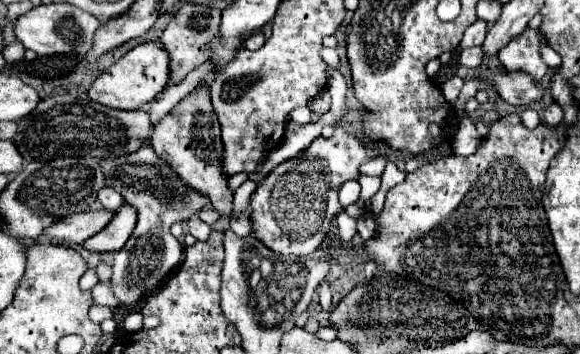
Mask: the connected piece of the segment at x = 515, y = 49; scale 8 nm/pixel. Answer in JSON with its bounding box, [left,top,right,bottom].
[498,28,548,80]

